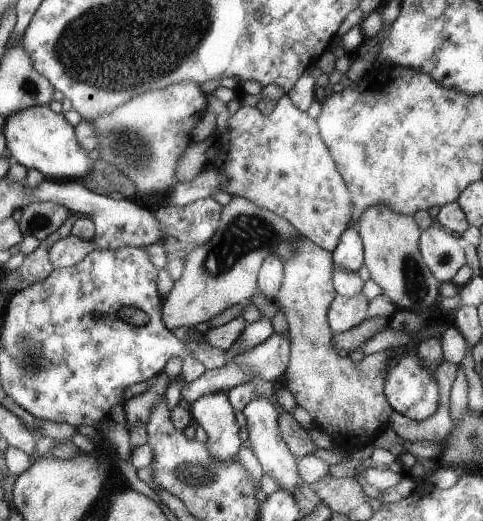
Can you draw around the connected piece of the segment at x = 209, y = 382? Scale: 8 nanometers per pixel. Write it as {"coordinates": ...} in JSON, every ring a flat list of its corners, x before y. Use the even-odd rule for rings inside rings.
{"coordinates":[[273,333,266,341,257,345,253,350,244,355,237,355,231,361,226,362,220,369,206,370,197,380,186,383,181,389,180,400,191,404,195,402,201,395,212,392,229,391,237,385,245,384,255,379,263,379,265,381,276,382,279,380,290,359,290,339,282,338,279,334]]}

